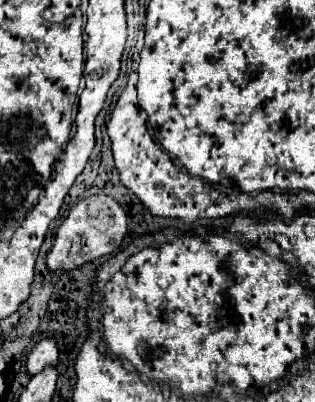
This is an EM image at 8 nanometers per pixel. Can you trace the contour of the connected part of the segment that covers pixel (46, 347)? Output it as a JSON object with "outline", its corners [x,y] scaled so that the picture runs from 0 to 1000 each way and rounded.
{"outline":[[[127,846],[114,856],[114,866],[89,881],[89,930],[108,935],[121,925],[133,925],[140,915],[152,910],[178,910],[184,900],[184,866],[178,866],[178,851],[171,846]]]}

